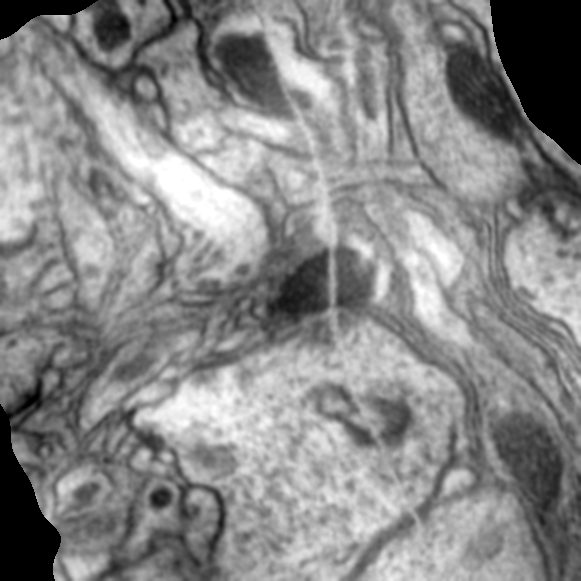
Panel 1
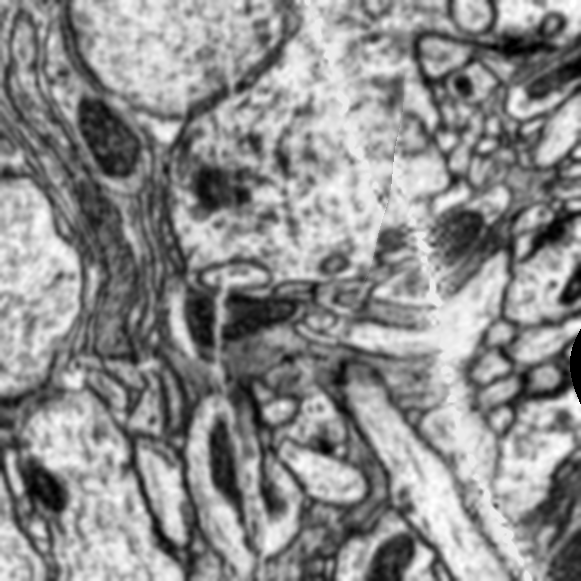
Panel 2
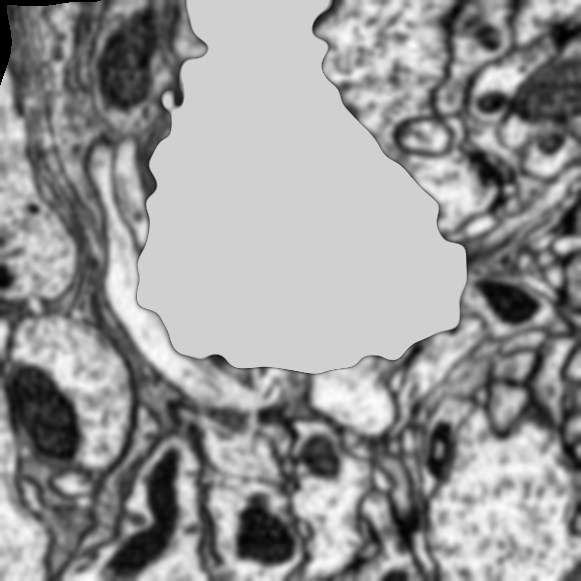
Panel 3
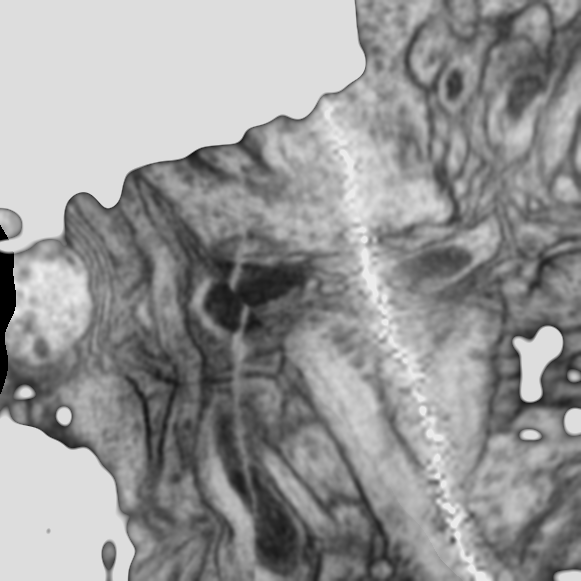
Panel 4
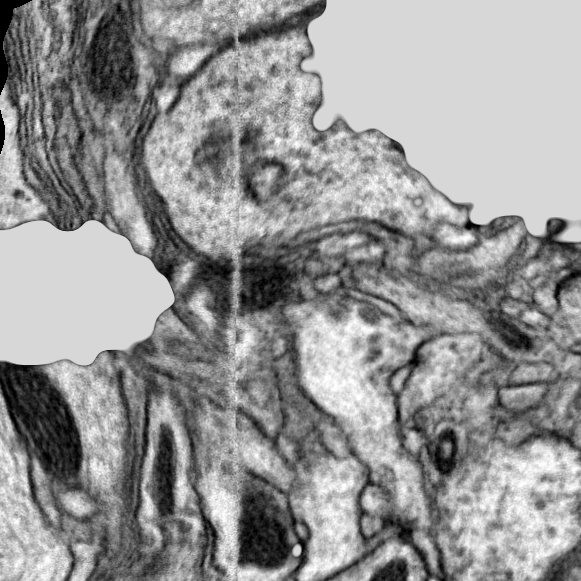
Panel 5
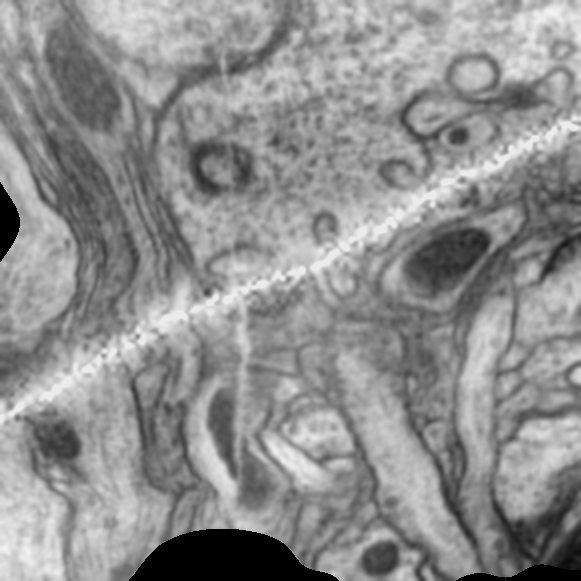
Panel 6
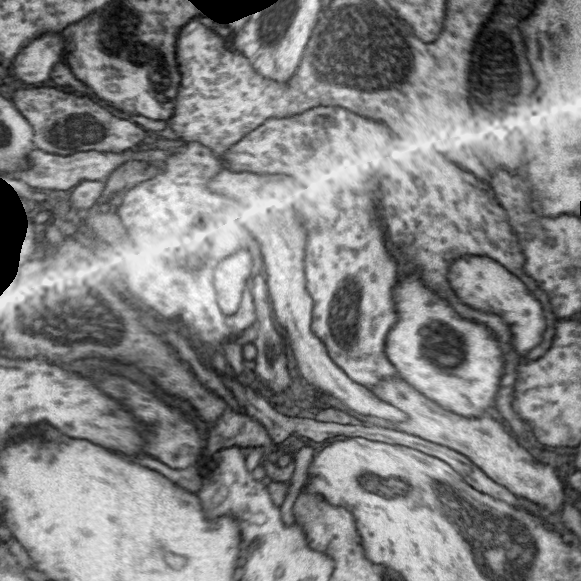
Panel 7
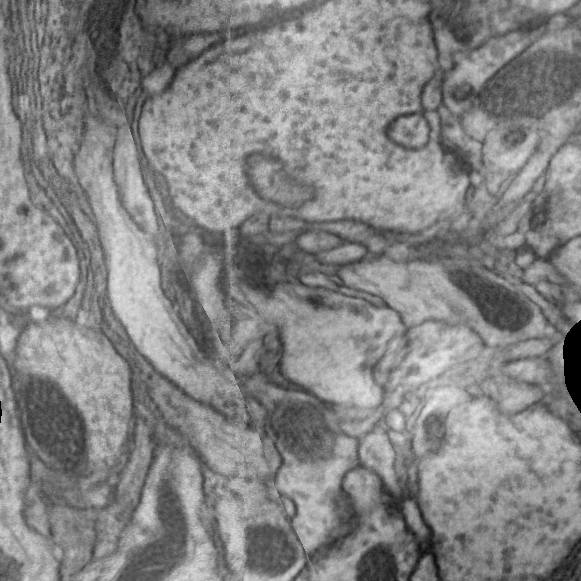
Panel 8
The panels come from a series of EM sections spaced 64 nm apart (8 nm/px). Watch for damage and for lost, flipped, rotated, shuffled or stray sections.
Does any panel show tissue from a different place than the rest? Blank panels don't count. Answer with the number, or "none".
7

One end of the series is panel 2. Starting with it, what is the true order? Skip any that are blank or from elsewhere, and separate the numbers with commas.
2, 6, 4, 1, 5, 3, 8

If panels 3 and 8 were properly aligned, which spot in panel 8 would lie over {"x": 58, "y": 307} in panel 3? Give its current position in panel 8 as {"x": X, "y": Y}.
{"x": 62, "y": 316}

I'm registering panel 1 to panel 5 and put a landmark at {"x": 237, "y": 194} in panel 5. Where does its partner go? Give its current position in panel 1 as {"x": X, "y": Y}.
{"x": 350, "y": 387}

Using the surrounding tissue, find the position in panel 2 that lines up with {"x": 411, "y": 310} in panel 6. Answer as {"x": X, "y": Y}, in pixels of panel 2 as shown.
{"x": 404, "y": 306}

